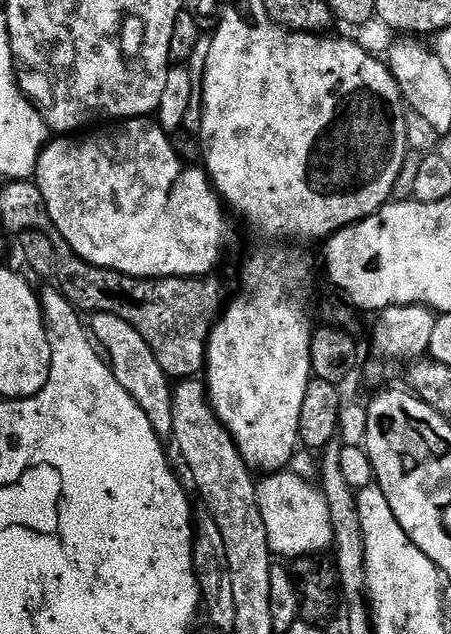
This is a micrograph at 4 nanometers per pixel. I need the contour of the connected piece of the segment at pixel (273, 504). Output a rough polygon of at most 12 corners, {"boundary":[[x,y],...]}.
{"boundary":[[292,471],[257,484],[280,559],[333,544],[332,509]]}

